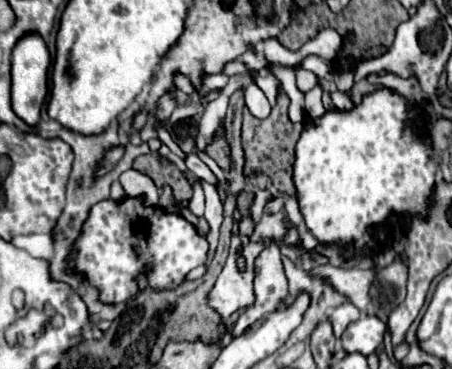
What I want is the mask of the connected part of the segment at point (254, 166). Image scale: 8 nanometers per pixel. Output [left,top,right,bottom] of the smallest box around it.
[242,92,302,194]

